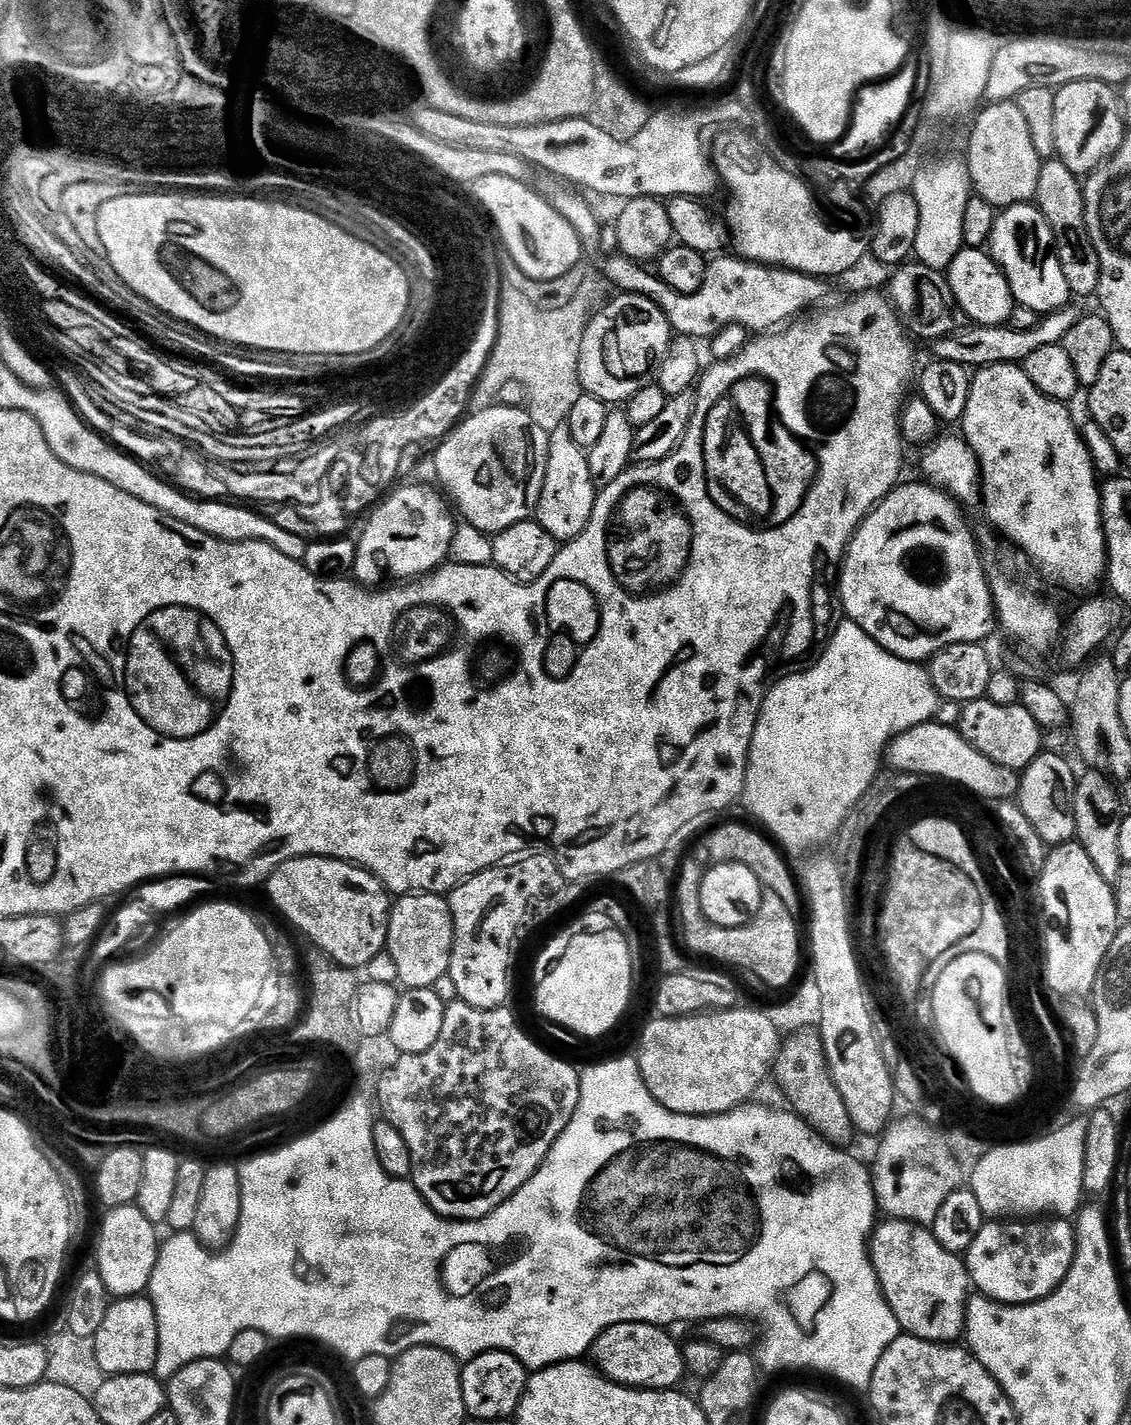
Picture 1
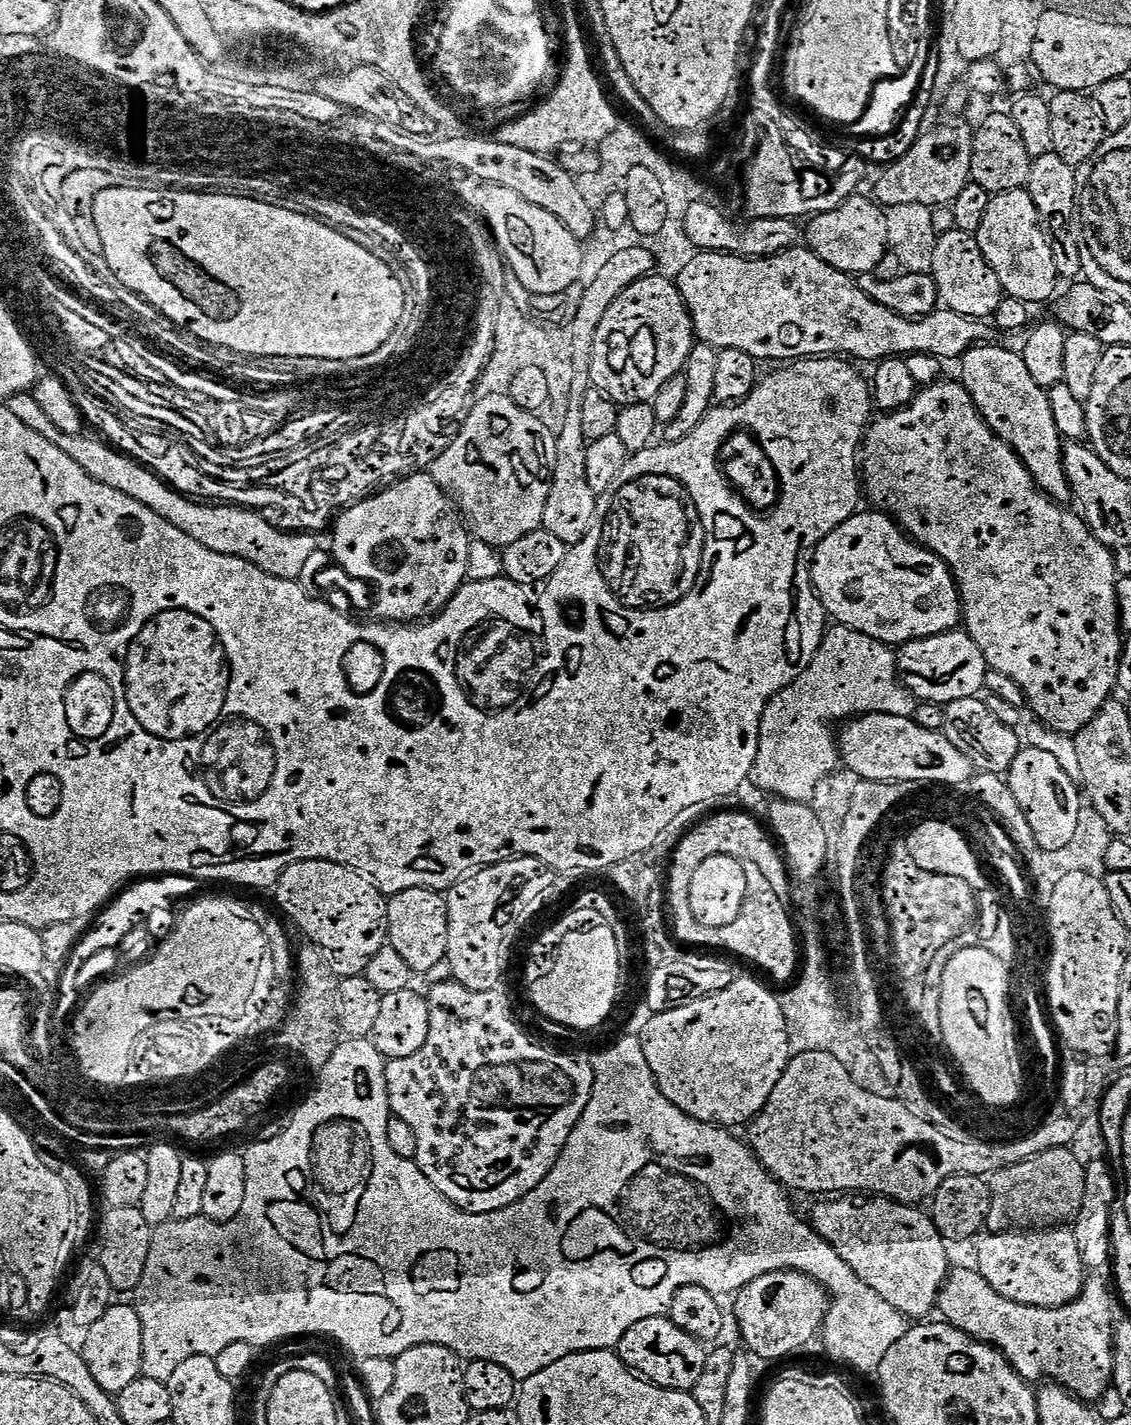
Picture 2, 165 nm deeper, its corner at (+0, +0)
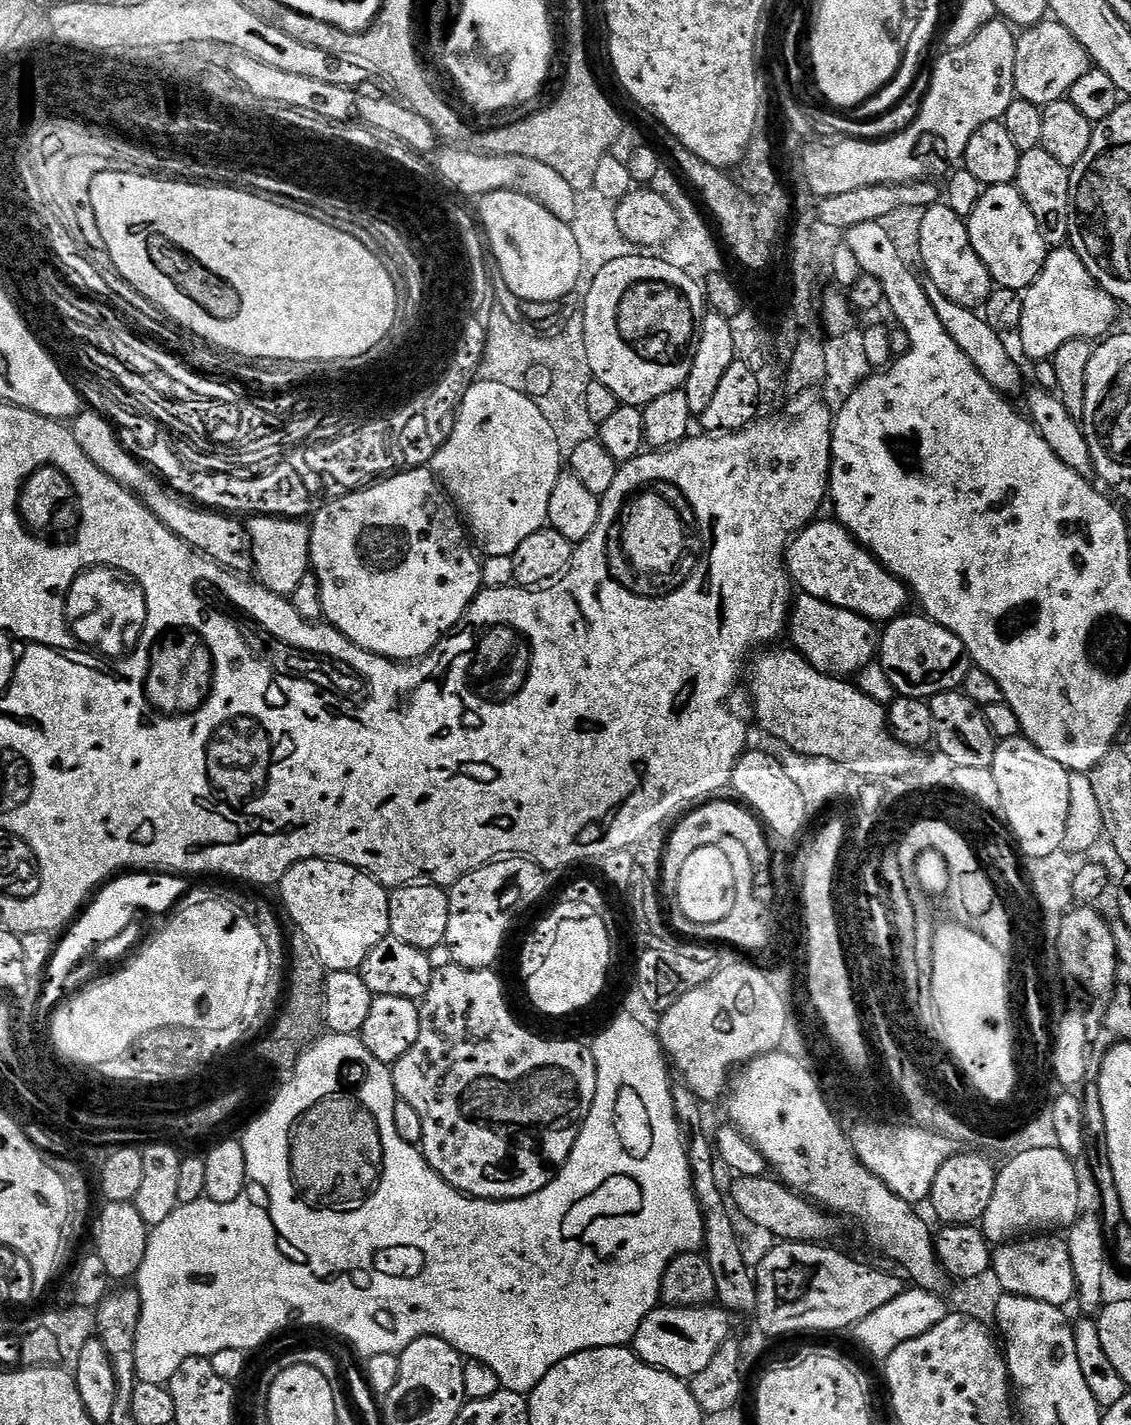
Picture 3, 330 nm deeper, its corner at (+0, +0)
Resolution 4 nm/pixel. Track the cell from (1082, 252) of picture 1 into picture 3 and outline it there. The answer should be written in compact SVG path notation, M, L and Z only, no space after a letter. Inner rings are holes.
M1042 147L1026 150L1020 154L1018 174L1014 183L1026 206L1030 206L1030 214L1034 214L1034 222L1038 222L1038 230L1042 230L1042 238L1048 243L1049 249L1055 250L1067 245L1068 235L1071 232L1073 235L1074 232L1070 169L1062 166L1062 162L1057 162L1051 154L1046 154Z

